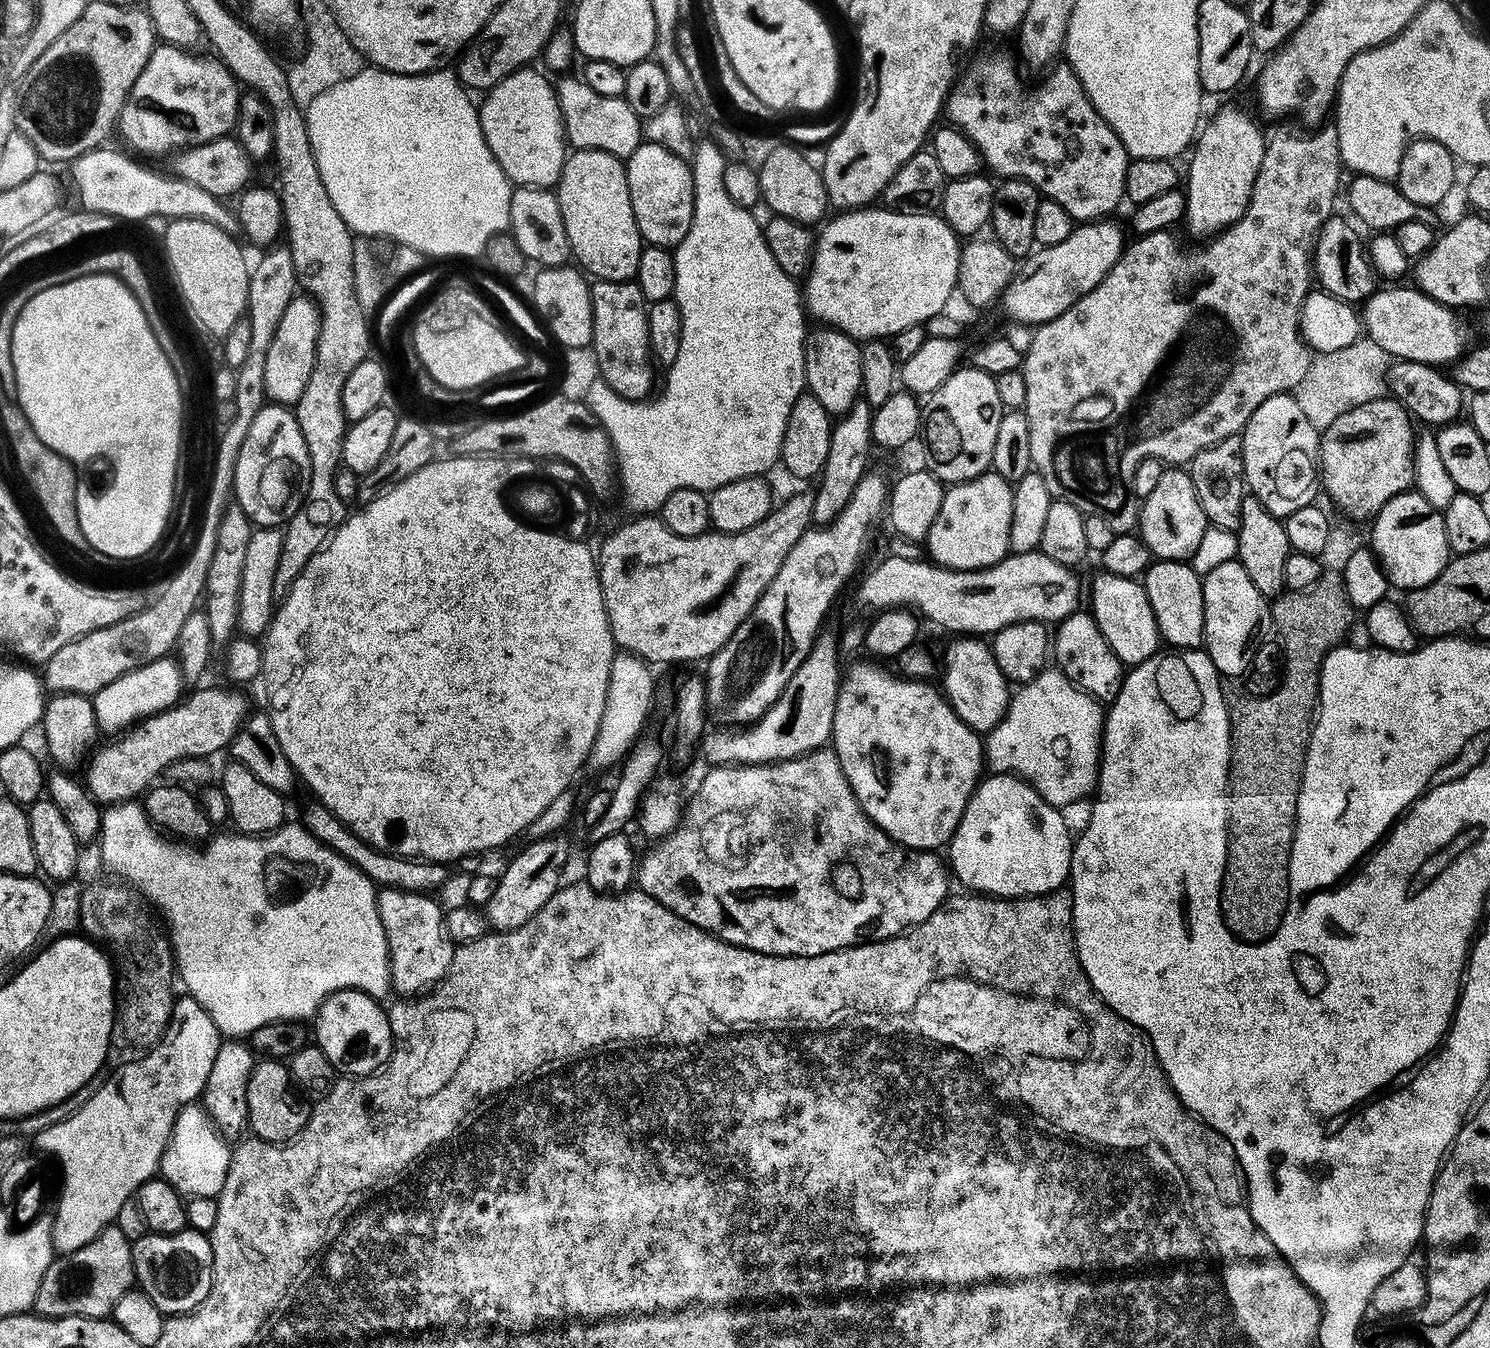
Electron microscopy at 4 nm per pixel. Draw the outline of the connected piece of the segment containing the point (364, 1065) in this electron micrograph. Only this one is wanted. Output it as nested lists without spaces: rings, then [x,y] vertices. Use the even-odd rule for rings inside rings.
[[[353,988],[338,990],[327,996],[316,1011],[314,1043],[336,1067],[337,1073],[349,1076],[367,1076],[387,1065],[392,1056],[392,1027],[385,1005],[377,997],[368,996]]]

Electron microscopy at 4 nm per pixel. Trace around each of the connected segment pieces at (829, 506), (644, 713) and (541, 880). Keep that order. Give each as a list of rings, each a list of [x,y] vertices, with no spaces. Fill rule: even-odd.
[[[861,398],[833,423],[830,434],[830,454],[826,454],[826,466],[818,477],[820,485],[814,488],[813,521],[827,522],[838,518],[838,514],[846,510],[846,502],[850,502],[854,494],[854,486],[858,486],[864,473],[869,471],[868,451],[873,451],[874,448],[872,443],[873,411],[867,401]]]
[[[618,654],[610,670],[608,683],[608,697],[602,714],[600,729],[592,752],[586,761],[587,767],[608,768],[612,763],[619,763],[625,759],[629,748],[641,735],[640,730],[648,720],[648,711],[652,708],[652,672],[645,661],[639,656]],[[640,732],[640,733],[639,733]]]
[[[549,834],[533,839],[508,865],[496,880],[494,894],[482,913],[487,927],[497,932],[509,932],[534,918],[538,910],[550,900],[565,879],[564,867],[568,864],[568,840],[564,834]],[[561,879],[561,880],[560,880]]]

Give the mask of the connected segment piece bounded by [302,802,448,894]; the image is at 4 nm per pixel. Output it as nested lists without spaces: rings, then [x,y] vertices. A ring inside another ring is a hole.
[[[312,802],[312,805],[304,812],[302,827],[318,842],[322,842],[330,850],[334,850],[342,858],[346,858],[362,874],[366,874],[373,884],[381,889],[401,888],[403,892],[418,892],[421,894],[431,893],[431,888],[436,888],[444,879],[447,878],[448,872],[443,863],[434,860],[422,860],[419,858],[405,858],[402,856],[393,856],[386,852],[380,852],[377,848],[372,847],[362,838],[358,838],[348,829],[348,825],[342,823],[334,813],[325,808],[319,802]]]

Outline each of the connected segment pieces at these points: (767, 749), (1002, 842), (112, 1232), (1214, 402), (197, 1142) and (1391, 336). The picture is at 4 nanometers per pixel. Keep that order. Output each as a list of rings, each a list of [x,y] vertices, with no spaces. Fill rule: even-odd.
[[[827,634],[818,636],[794,678],[790,678],[786,689],[757,721],[747,726],[724,726],[728,728],[709,731],[703,737],[707,763],[712,766],[780,763],[825,747],[832,737],[834,711],[840,693],[840,664],[837,639]]]
[[[988,774],[976,785],[974,794],[962,814],[962,822],[958,822],[958,830],[953,834],[950,843],[947,845],[947,859],[950,861],[951,871],[965,884],[965,889],[976,894],[987,894],[997,898],[1023,898],[1025,896],[1046,896],[1065,887],[1072,870],[1072,845],[1074,843],[1073,833],[1068,833],[1068,824],[1064,821],[1065,813],[1052,804],[1047,804],[1037,792],[1032,789],[1025,780],[1011,774]]]
[[[109,1226],[86,1246],[53,1258],[46,1274],[42,1274],[42,1282],[38,1282],[34,1308],[50,1320],[63,1316],[104,1318],[111,1313],[116,1299],[129,1291],[133,1280],[132,1245],[120,1228]]]
[[[1320,126],[1311,136],[1303,127],[1280,128],[1276,133],[1267,137],[1264,146],[1264,157],[1258,178],[1254,182],[1252,197],[1244,216],[1236,224],[1223,229],[1219,234],[1213,235],[1212,240],[1205,248],[1196,248],[1191,252],[1183,248],[1172,237],[1171,231],[1151,232],[1145,236],[1136,236],[1125,247],[1124,253],[1118,258],[1118,262],[1102,278],[1102,282],[1090,294],[1078,298],[1070,310],[1062,310],[1058,318],[1054,318],[1045,324],[1035,325],[1032,341],[1022,356],[1022,371],[1026,382],[1026,400],[1023,406],[1024,416],[1030,426],[1030,458],[1034,471],[1046,482],[1046,490],[1050,490],[1053,498],[1070,502],[1085,516],[1097,516],[1105,522],[1110,522],[1110,530],[1118,534],[1128,534],[1137,527],[1138,516],[1132,513],[1132,481],[1127,475],[1115,476],[1120,463],[1124,460],[1124,420],[1133,416],[1141,420],[1140,428],[1132,432],[1136,440],[1145,436],[1152,440],[1156,436],[1156,444],[1160,448],[1168,448],[1172,444],[1172,420],[1176,416],[1176,456],[1184,462],[1191,461],[1198,450],[1206,446],[1214,446],[1214,442],[1222,442],[1222,438],[1239,436],[1247,426],[1248,420],[1266,402],[1266,398],[1277,396],[1283,392],[1291,393],[1296,390],[1310,370],[1314,353],[1300,333],[1300,311],[1304,305],[1310,289],[1314,284],[1312,270],[1312,252],[1316,248],[1316,235],[1322,230],[1324,223],[1334,214],[1332,208],[1336,204],[1336,191],[1341,191],[1340,172],[1342,173],[1342,161],[1340,159],[1340,143],[1335,127]]]
[[[197,1103],[181,1108],[172,1127],[171,1138],[160,1160],[160,1169],[173,1187],[181,1188],[187,1195],[196,1194],[204,1198],[219,1197],[226,1182],[231,1160],[231,1147],[227,1139],[221,1136],[207,1111]]]
[[[1415,286],[1392,287],[1396,288],[1377,287],[1376,291],[1363,301],[1362,328],[1367,339],[1377,343],[1388,356],[1397,361],[1409,360],[1433,366],[1455,364],[1469,347],[1464,324],[1456,317],[1459,315]]]

